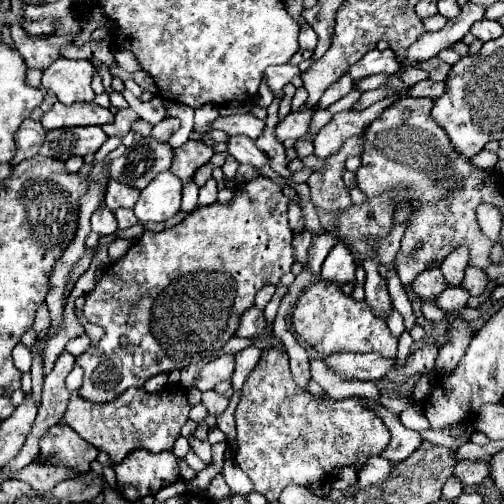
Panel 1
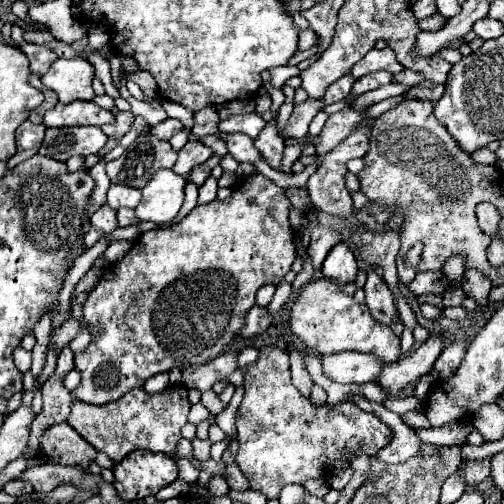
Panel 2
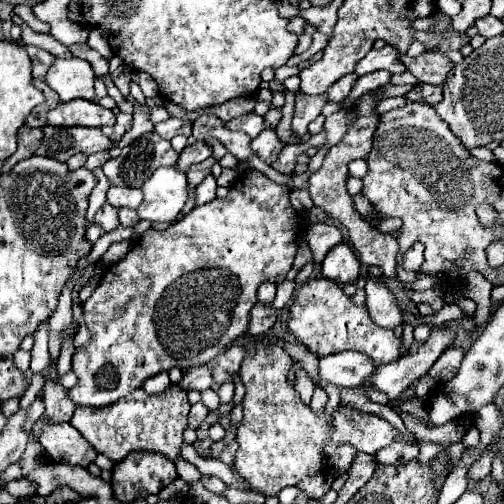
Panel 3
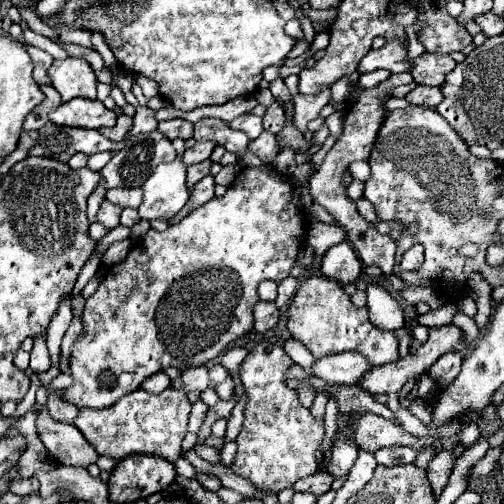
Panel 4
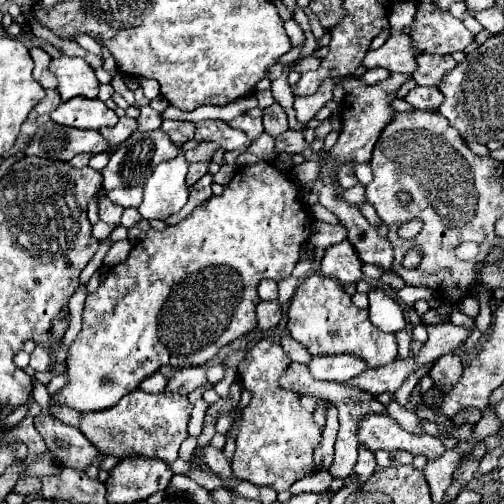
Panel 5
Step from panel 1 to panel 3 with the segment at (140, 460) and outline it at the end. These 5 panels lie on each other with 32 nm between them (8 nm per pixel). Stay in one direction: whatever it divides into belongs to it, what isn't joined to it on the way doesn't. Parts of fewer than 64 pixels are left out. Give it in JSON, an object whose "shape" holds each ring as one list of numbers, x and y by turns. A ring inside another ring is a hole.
{"shape":[[132,452,112,470,112,492,120,502,158,494,178,478,172,460,152,452]]}

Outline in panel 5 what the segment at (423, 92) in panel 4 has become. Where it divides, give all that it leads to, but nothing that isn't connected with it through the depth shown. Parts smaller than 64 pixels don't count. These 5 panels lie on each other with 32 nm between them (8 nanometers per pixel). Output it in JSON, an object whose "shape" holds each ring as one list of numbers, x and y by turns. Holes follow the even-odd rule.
{"shape":[[416,86,414,90,408,92,408,96,404,98,406,102,410,102,414,108,418,110,432,110,436,112,438,106,442,104,444,96,438,88,424,88,424,86]]}

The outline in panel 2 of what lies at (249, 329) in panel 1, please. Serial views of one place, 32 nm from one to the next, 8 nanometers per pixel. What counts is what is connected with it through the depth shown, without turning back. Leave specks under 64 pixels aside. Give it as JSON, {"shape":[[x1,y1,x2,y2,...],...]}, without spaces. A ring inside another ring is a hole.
{"shape":[[256,304,256,306,248,312,248,316,246,316,246,324,244,324,240,336,244,336,244,338,254,338,254,336,266,332,266,330,272,326,272,322,274,322,274,318,270,316,268,308,262,308,262,306]]}

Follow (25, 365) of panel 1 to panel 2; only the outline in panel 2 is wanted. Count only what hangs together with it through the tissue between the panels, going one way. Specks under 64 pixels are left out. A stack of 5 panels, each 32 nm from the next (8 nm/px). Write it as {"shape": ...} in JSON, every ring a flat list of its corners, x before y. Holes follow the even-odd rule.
{"shape":[[22,346,14,350,14,364,20,372,26,372,30,370,30,352,26,352]]}

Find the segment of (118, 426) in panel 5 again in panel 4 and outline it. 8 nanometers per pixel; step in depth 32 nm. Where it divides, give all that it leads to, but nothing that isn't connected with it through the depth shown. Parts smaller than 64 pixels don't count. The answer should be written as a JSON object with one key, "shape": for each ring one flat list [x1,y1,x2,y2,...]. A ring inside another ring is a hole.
{"shape":[[142,388,130,392,120,402,104,410,80,410,76,428,90,440,100,456,122,460,136,454,152,454,174,462,180,456,180,444,186,436,186,420,192,410,186,394,168,388,160,394,148,394]]}

